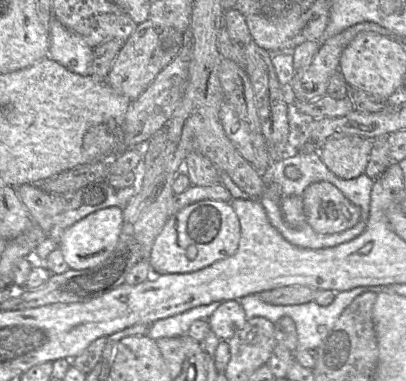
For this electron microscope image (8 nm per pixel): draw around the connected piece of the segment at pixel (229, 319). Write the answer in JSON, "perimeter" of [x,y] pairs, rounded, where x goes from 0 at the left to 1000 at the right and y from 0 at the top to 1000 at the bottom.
{"perimeter":[[[589,787],[544,793],[539,806],[512,835],[517,869],[542,892],[564,892],[599,861],[608,843],[601,811]]]}

